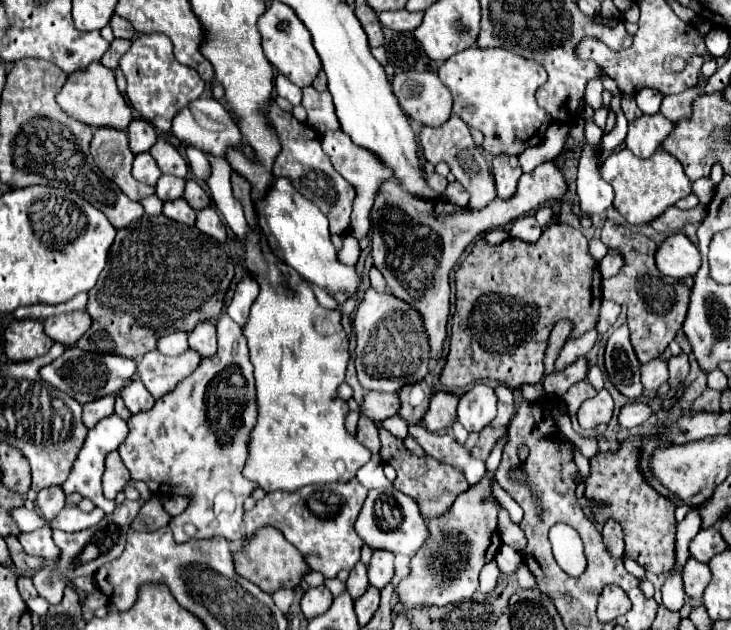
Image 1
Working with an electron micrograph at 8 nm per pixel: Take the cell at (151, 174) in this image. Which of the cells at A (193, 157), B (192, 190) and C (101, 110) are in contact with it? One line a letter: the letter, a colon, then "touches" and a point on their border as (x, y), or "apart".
A: apart
B: apart
C: apart

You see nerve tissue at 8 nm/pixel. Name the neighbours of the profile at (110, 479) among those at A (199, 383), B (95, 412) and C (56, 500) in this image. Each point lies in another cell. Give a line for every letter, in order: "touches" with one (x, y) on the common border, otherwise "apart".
A: touches (124, 463)
B: apart
C: apart

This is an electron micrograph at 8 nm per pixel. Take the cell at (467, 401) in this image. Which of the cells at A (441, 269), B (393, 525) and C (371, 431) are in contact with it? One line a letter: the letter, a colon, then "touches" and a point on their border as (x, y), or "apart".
A: apart
B: apart
C: apart

